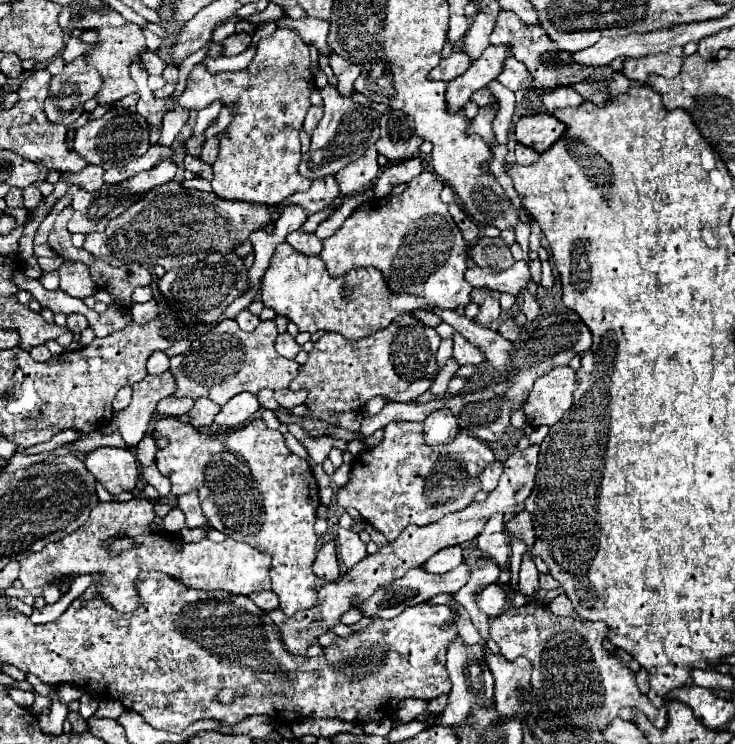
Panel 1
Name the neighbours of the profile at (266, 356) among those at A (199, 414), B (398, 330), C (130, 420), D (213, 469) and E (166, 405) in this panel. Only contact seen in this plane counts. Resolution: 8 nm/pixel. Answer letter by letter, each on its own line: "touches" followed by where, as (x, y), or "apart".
A: touches (209, 399)
B: touches (294, 377)
C: touches (174, 381)
D: apart
E: touches (184, 397)

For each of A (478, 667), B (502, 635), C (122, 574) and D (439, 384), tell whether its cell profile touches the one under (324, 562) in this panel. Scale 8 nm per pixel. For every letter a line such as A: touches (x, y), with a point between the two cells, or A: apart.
A: apart
B: apart
C: apart
D: apart

